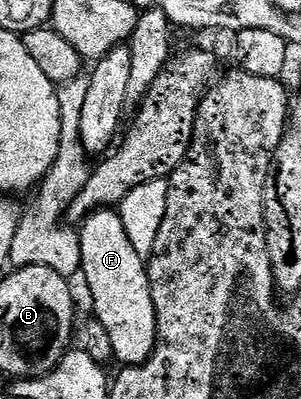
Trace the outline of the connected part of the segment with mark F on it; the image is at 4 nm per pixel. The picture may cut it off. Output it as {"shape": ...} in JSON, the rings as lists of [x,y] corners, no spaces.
{"shape":[[[115,210],[95,211],[84,220],[79,231],[78,267],[88,282],[95,318],[102,321],[102,329],[106,329],[106,337],[114,345],[114,356],[121,359],[121,364],[144,363],[152,358],[156,342],[156,314],[146,259],[130,245],[126,228]]]}

